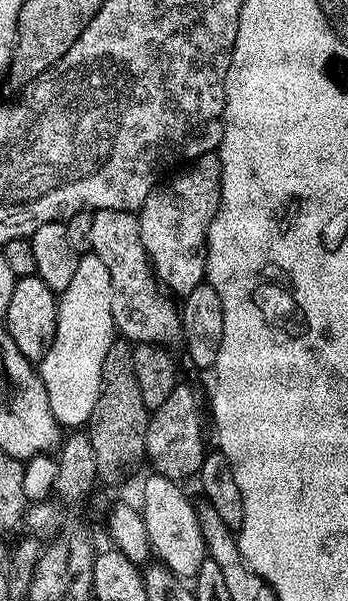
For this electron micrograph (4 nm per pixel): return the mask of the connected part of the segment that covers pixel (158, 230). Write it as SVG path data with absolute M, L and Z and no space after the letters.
M210 152L196 157L180 171L177 177L169 176L150 190L138 210L138 216L142 247L148 253L161 286L173 294L187 295L206 281L204 268L208 258L208 228L220 206L219 156Z

